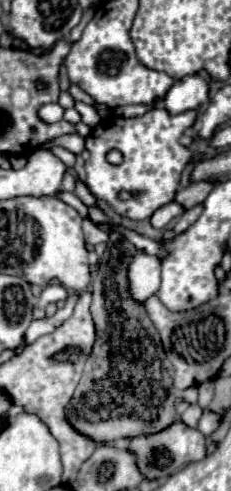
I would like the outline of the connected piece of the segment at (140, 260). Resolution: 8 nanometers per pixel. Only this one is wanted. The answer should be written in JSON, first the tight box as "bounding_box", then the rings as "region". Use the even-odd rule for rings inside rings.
{"bounding_box":[129,251,161,303],"region":[[[139,251],[129,265],[129,283],[131,283],[133,299],[143,303],[149,295],[159,291],[161,261],[157,257],[151,257]]]}

